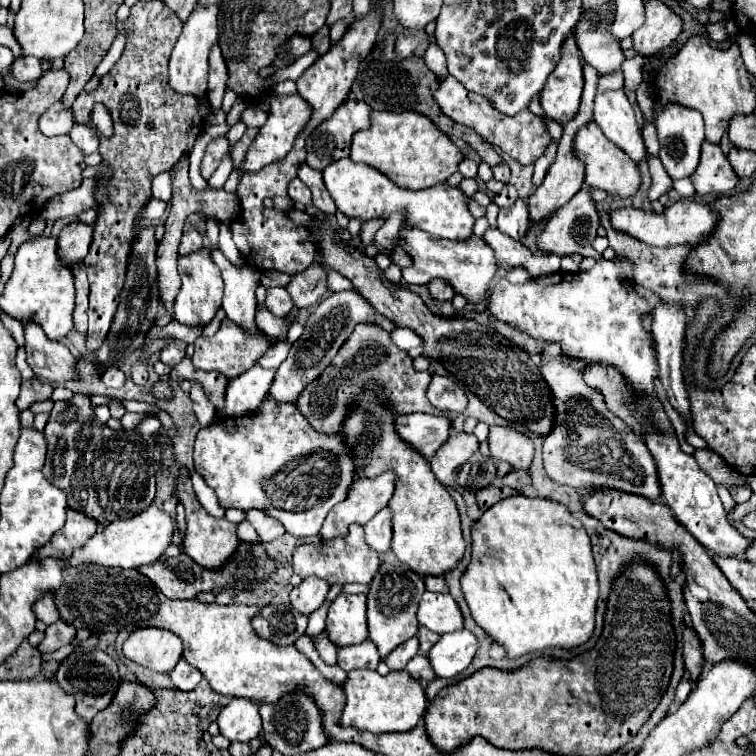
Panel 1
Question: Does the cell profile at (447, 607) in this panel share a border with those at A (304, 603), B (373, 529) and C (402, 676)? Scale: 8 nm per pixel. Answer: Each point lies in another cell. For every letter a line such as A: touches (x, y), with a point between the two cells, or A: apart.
A: apart
B: apart
C: apart

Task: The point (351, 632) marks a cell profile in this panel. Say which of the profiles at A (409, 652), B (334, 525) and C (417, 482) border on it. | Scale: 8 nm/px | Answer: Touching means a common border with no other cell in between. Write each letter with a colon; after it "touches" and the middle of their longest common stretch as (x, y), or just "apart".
A: apart
B: apart
C: apart

